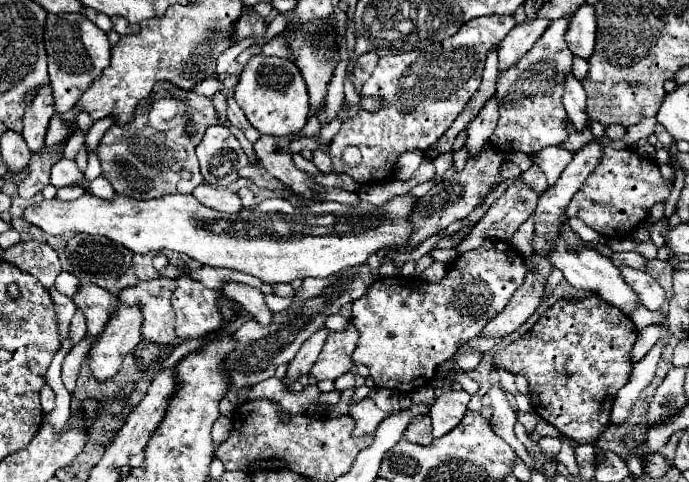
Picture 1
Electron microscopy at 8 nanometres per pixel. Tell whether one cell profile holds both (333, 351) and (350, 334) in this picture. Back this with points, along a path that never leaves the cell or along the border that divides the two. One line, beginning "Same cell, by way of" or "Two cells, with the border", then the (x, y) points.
Same cell, by way of (341, 345)

